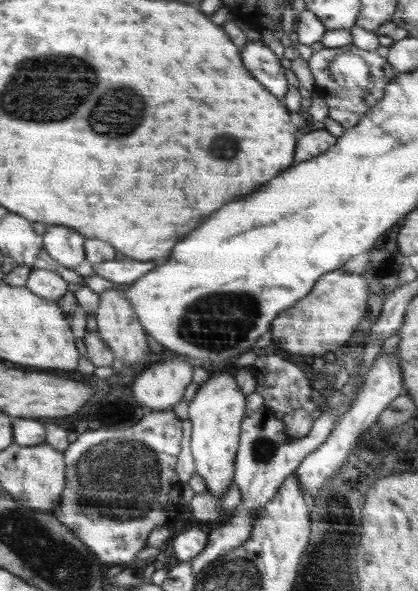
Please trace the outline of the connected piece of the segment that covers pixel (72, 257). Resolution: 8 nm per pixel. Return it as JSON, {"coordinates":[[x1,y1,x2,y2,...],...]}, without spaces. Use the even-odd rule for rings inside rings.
{"coordinates":[[64,225,48,226,45,248,53,259,72,269,87,259,87,238,80,231]]}

